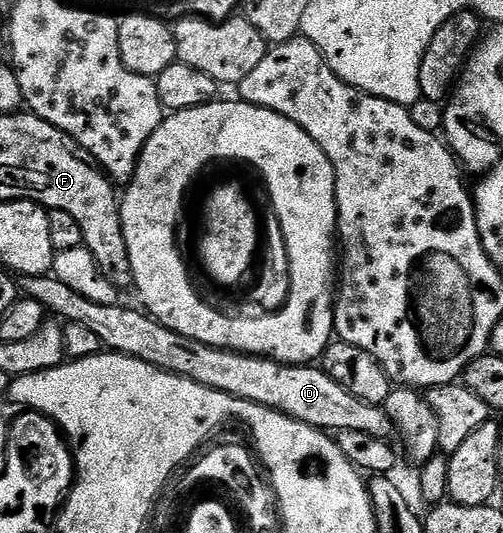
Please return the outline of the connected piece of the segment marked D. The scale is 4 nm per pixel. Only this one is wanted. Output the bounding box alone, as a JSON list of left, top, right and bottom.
[21,275,393,441]

